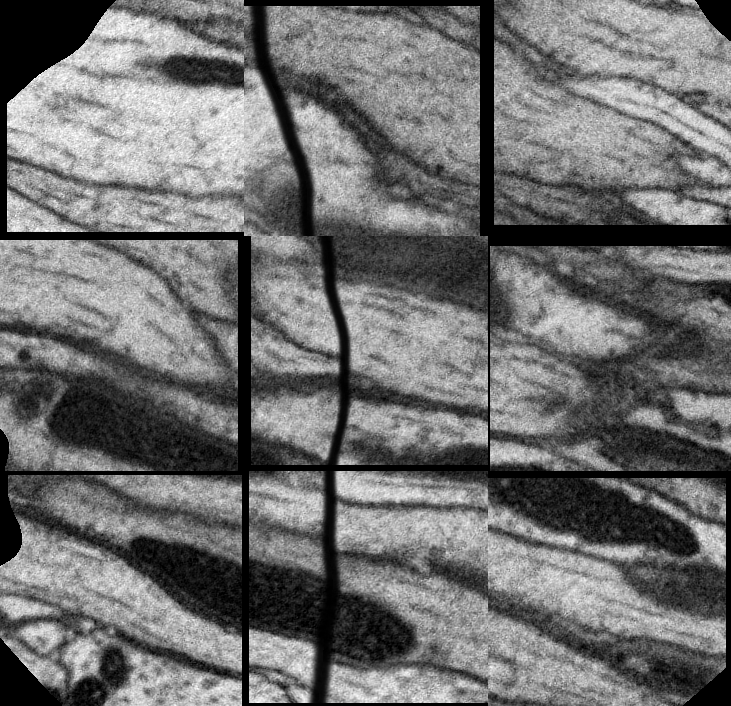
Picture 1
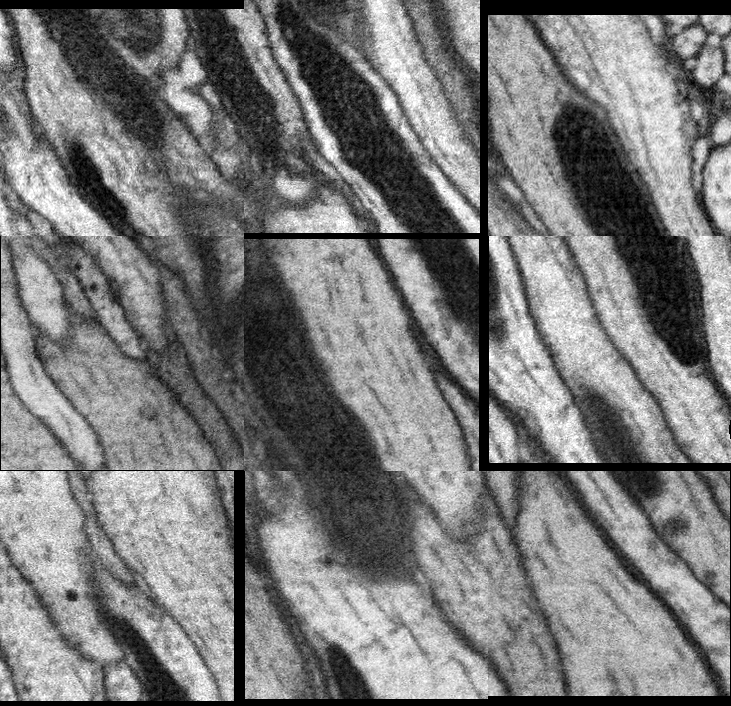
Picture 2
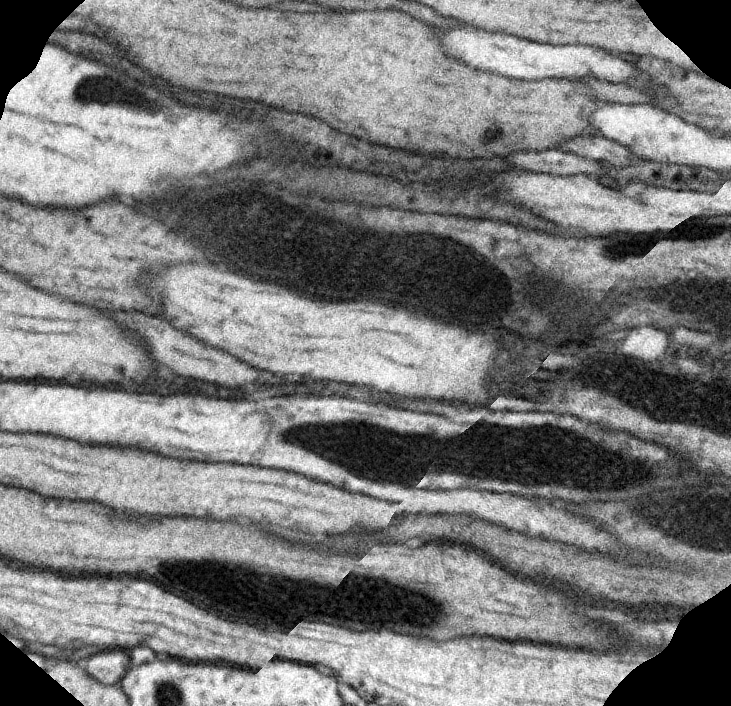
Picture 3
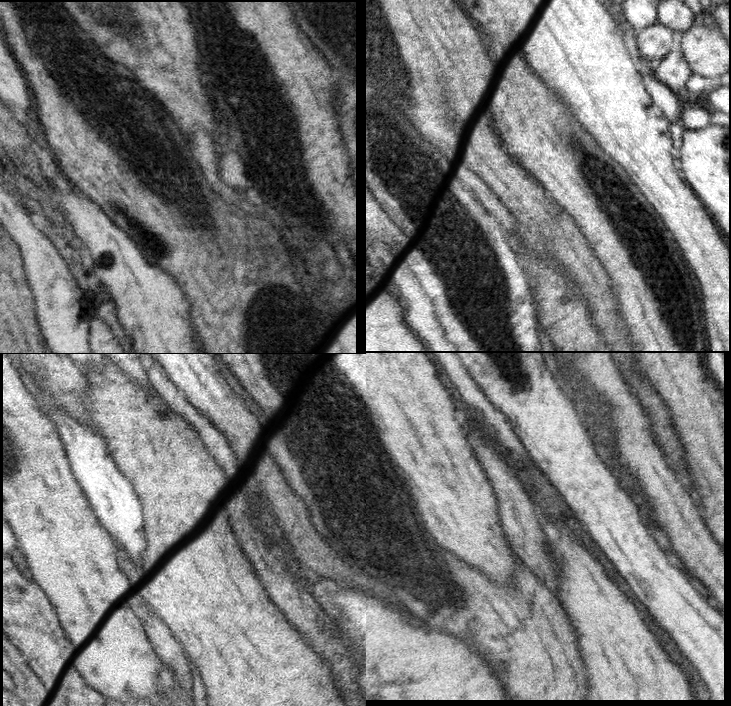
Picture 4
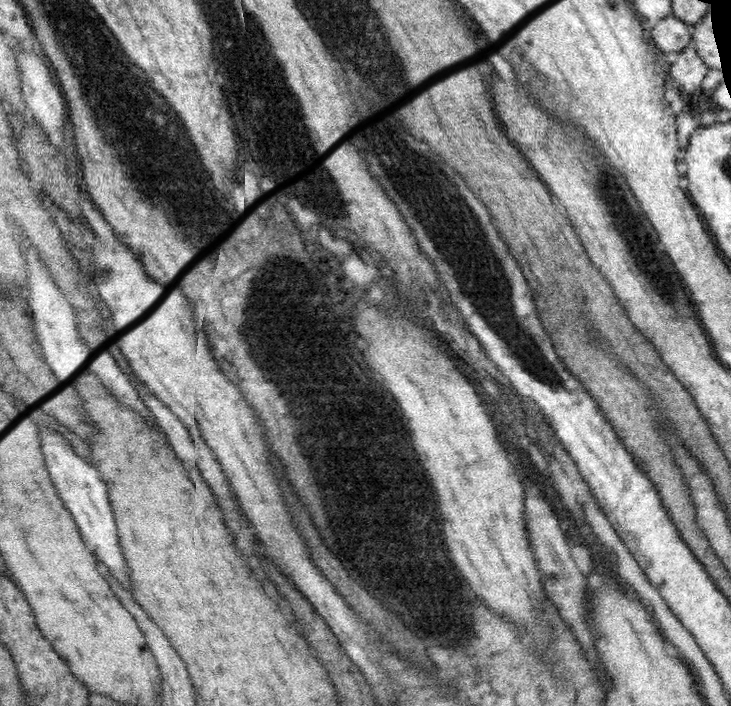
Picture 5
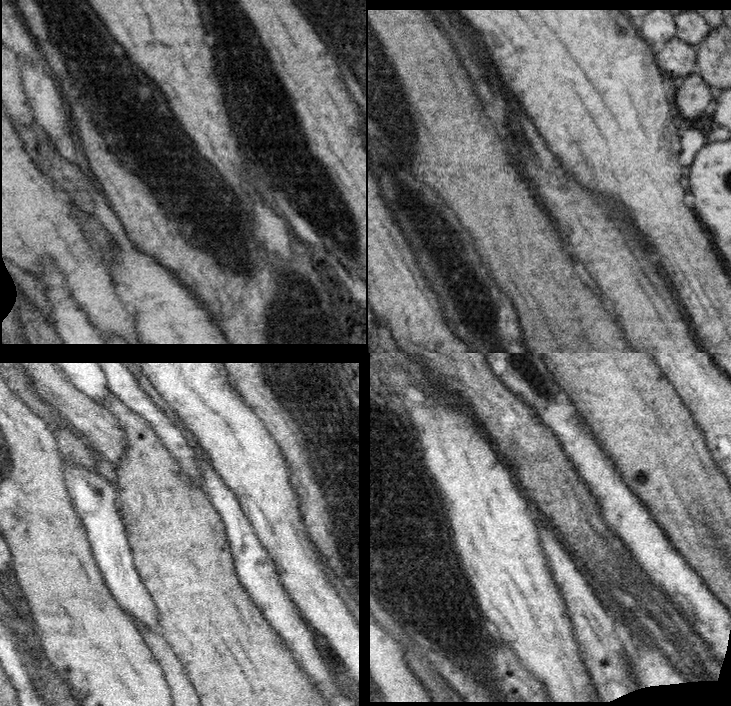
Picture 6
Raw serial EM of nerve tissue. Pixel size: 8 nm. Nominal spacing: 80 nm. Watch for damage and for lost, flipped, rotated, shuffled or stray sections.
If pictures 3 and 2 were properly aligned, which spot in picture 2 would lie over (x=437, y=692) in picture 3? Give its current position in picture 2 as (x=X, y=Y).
(x=640, y=72)

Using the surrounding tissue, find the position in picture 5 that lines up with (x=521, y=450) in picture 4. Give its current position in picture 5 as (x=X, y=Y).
(x=549, y=440)

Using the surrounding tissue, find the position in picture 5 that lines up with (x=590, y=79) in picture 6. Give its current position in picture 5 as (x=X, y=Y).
(x=577, y=47)

